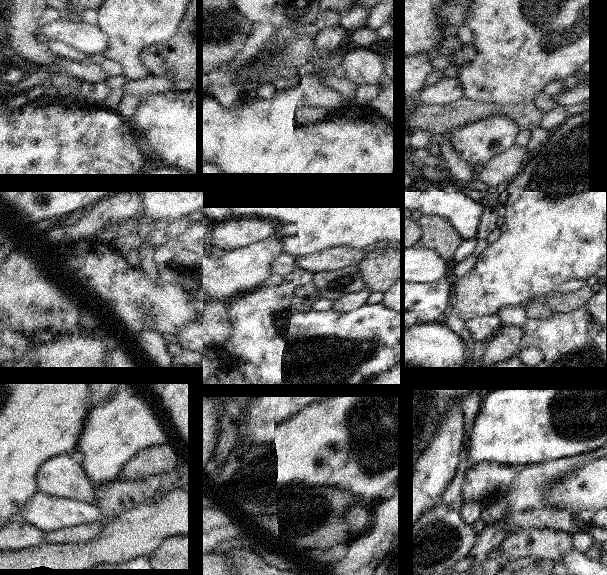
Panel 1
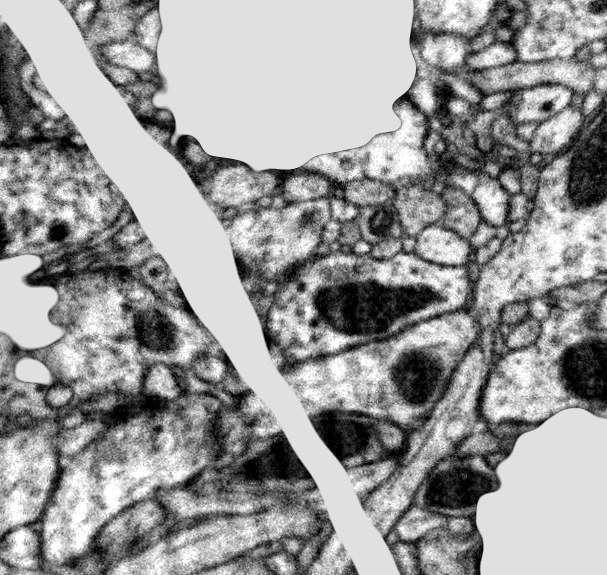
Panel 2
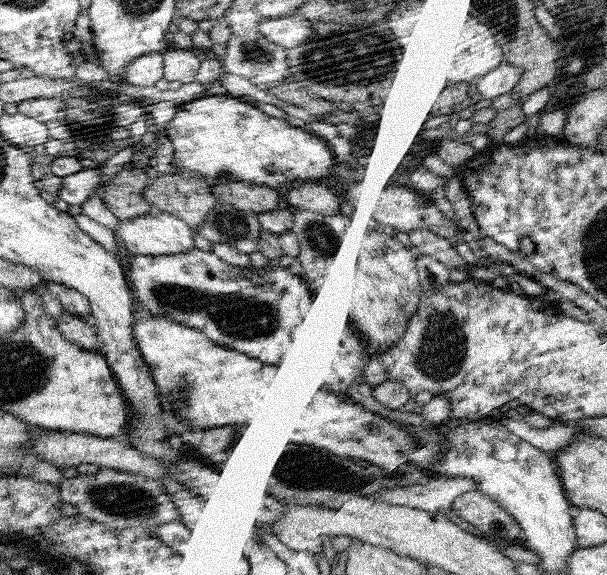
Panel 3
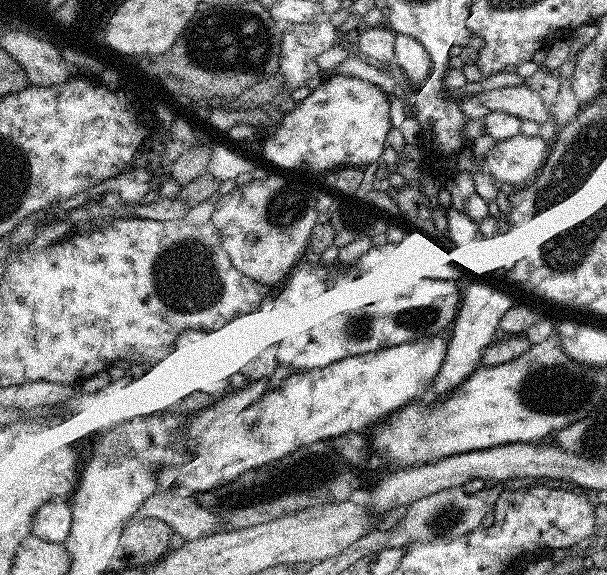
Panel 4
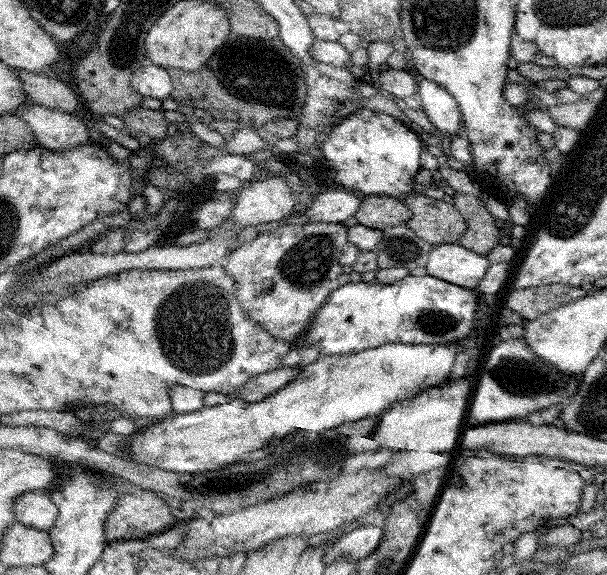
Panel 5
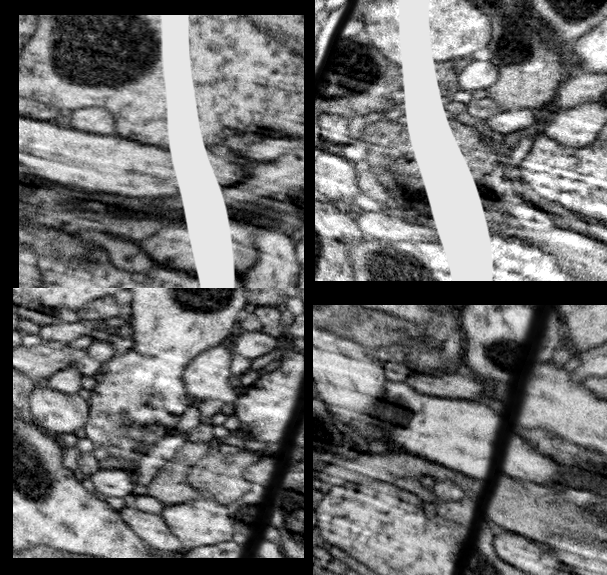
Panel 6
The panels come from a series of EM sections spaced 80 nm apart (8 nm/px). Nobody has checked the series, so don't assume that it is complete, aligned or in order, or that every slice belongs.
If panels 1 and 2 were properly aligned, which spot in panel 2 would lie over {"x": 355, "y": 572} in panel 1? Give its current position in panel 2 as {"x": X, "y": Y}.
{"x": 399, "y": 492}

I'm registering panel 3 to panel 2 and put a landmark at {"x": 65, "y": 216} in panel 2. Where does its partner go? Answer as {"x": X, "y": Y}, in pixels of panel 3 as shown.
{"x": 526, "y": 222}

